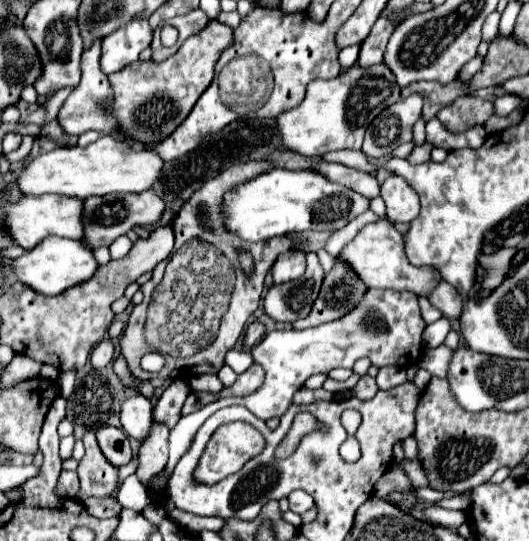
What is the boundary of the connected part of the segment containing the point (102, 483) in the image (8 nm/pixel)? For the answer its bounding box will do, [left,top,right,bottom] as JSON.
[76,431,118,501]

